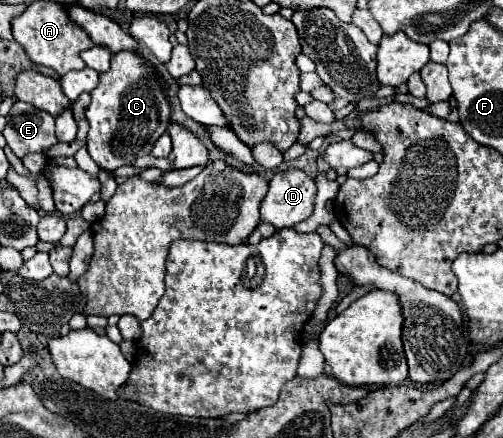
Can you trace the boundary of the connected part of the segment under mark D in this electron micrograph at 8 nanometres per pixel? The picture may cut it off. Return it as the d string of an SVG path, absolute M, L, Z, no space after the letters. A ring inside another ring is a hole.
M300 169L278 171L260 203L260 215L262 221L272 223L276 229L292 227L312 215L314 201L316 183L312 177Z

